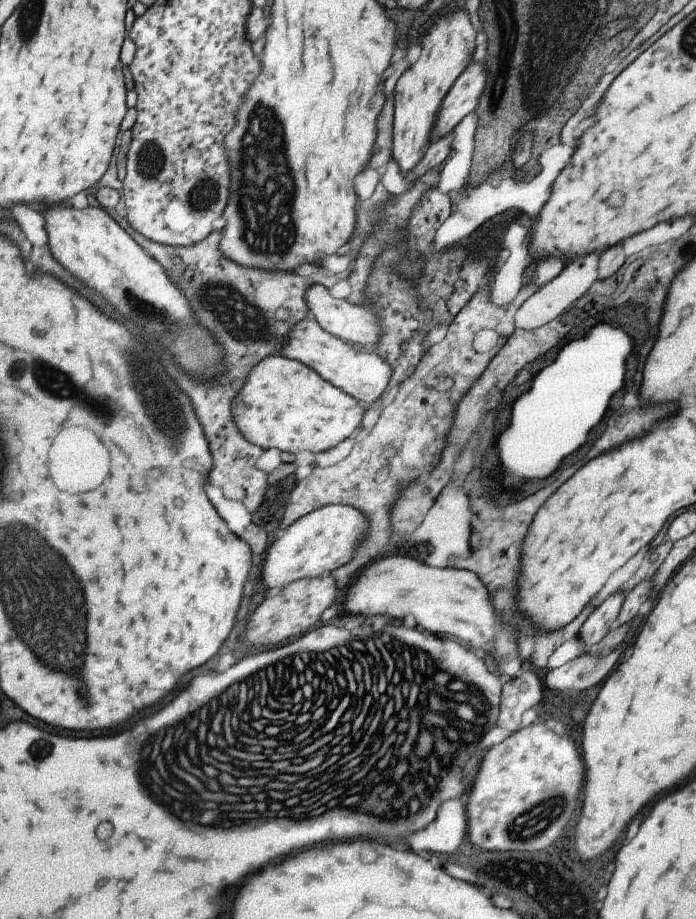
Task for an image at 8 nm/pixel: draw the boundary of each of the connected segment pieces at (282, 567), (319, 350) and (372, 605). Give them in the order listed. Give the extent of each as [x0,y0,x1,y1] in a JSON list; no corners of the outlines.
[[262,505,369,593],[281,320,392,405],[340,555,522,682]]

